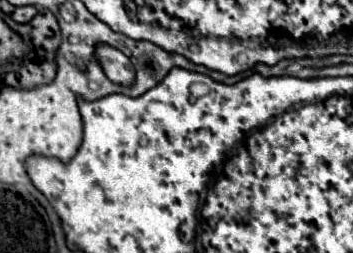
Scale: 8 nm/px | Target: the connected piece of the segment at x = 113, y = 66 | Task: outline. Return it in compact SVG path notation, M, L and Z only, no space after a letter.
M95 44L95 56L105 72L105 76L111 82L117 84L131 84L135 78L135 70L131 60L119 52L117 48L111 48L109 44Z

